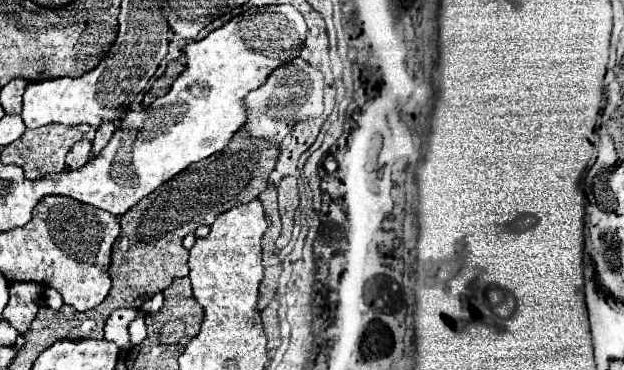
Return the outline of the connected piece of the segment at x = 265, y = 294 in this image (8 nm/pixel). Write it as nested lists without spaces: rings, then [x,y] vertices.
[[[276,265],[276,267],[266,267],[264,271],[264,279],[262,279],[262,285],[260,285],[260,303],[258,303],[258,309],[264,309],[276,295],[276,289],[278,289],[278,277],[282,273],[282,265]]]

